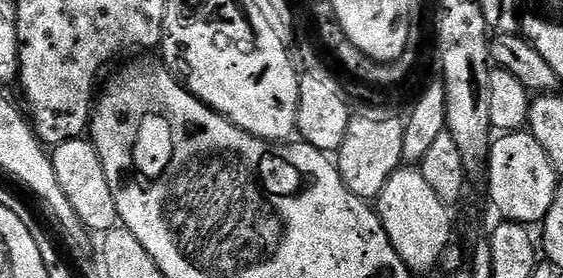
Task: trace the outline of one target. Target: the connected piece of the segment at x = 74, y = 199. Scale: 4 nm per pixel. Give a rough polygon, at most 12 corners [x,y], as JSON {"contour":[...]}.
{"contour":[[86,136],[54,146],[57,183],[84,230],[120,224],[101,155]]}

